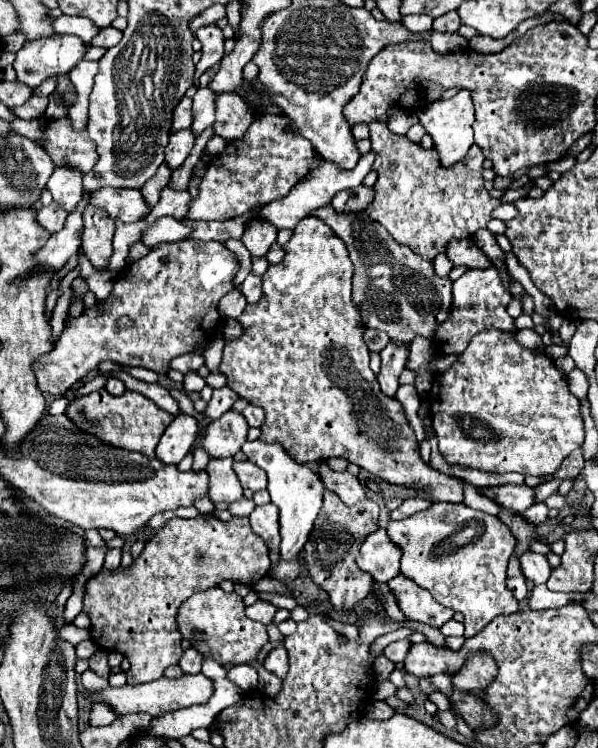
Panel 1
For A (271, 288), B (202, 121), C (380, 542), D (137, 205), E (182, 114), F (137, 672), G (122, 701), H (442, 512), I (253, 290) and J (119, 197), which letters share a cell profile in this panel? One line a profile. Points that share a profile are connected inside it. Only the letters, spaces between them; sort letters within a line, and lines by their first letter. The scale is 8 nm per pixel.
A
B
C
D J
E
F
G
H
I

